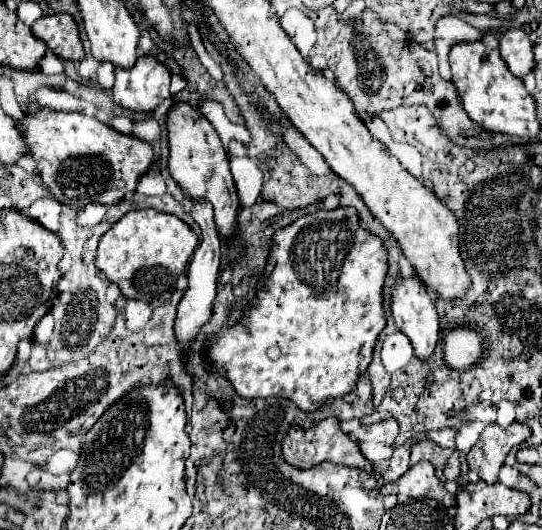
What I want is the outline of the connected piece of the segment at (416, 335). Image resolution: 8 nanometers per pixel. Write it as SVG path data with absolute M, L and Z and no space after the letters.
M402 277L392 287L392 317L396 321L396 327L410 339L414 347L414 355L420 361L428 361L438 343L438 315L424 283L418 277L412 277L412 279Z

